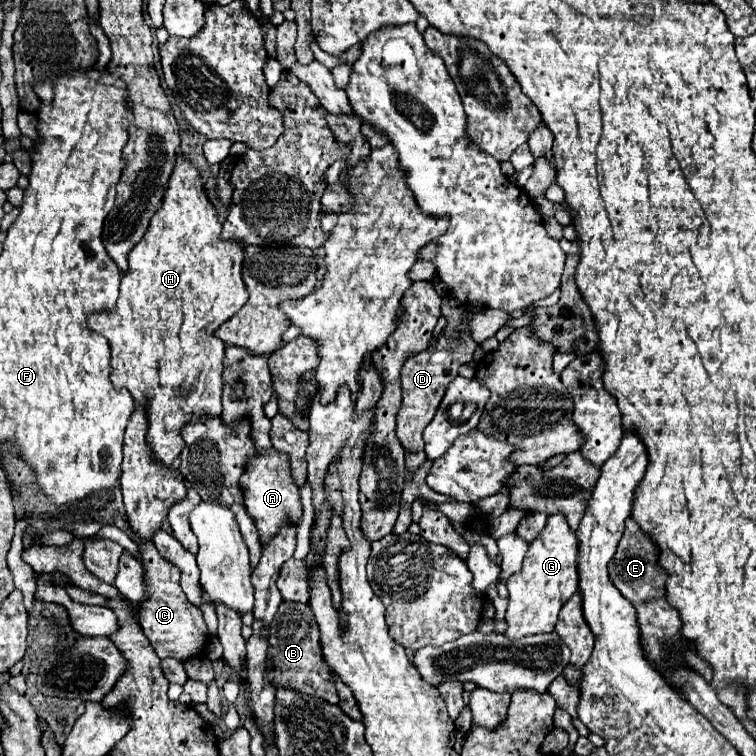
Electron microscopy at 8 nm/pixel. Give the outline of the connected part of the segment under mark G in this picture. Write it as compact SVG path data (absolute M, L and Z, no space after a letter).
M564 514L548 516L546 526L528 546L522 570L512 574L506 584L510 596L506 610L508 628L504 636L516 640L536 632L552 632L560 608L578 590L578 538L568 526Z

